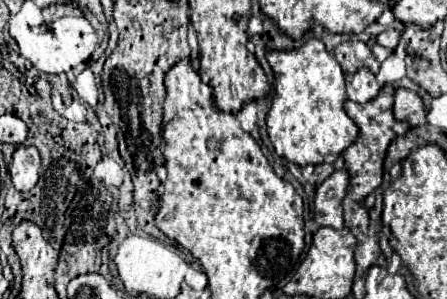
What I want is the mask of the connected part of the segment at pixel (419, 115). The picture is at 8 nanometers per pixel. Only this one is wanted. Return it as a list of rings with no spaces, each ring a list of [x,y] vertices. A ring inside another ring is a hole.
[[[397,89],[395,91],[395,107],[393,113],[399,121],[407,121],[411,127],[425,125],[425,105],[421,97],[411,89]]]

